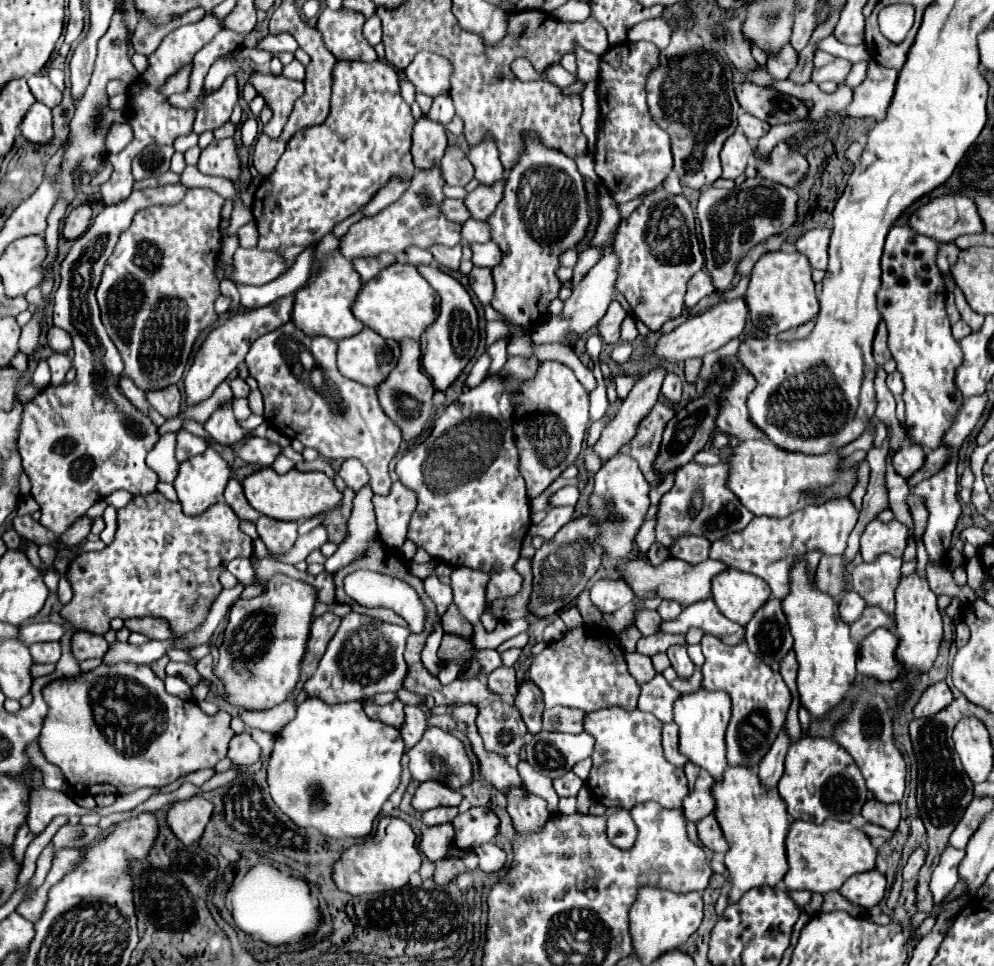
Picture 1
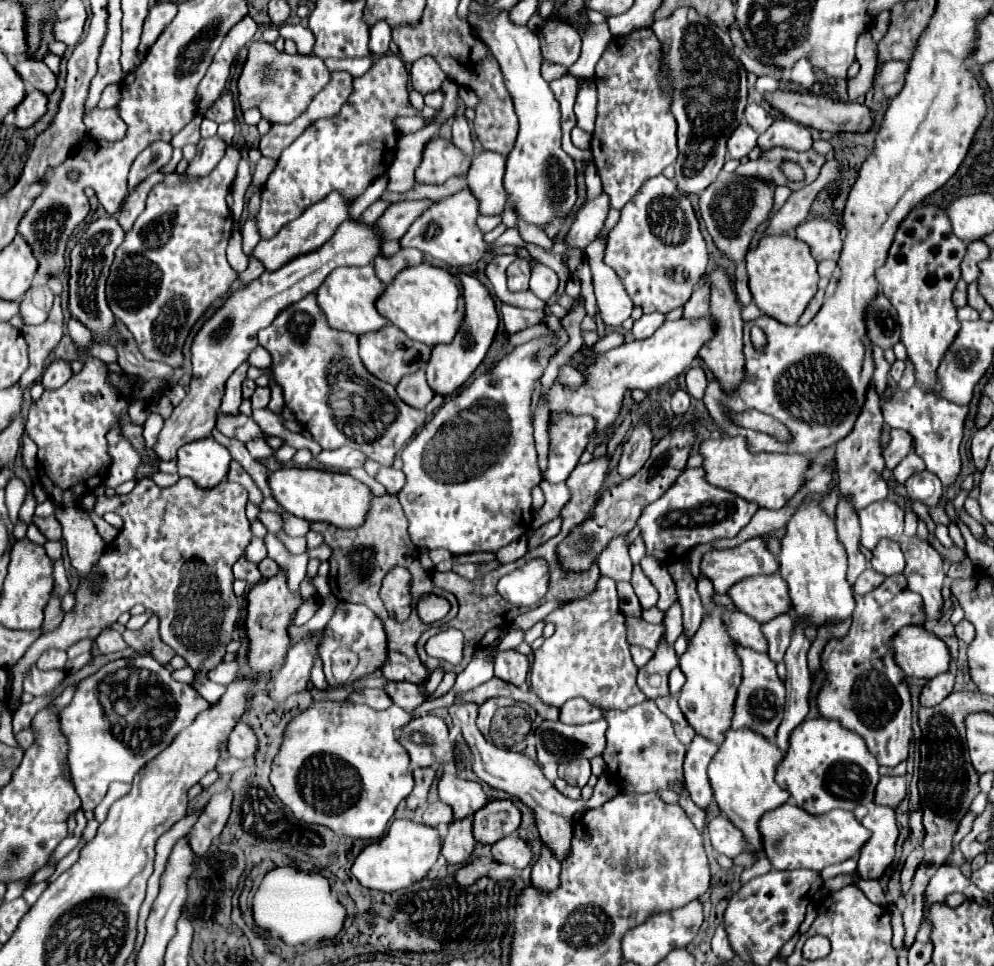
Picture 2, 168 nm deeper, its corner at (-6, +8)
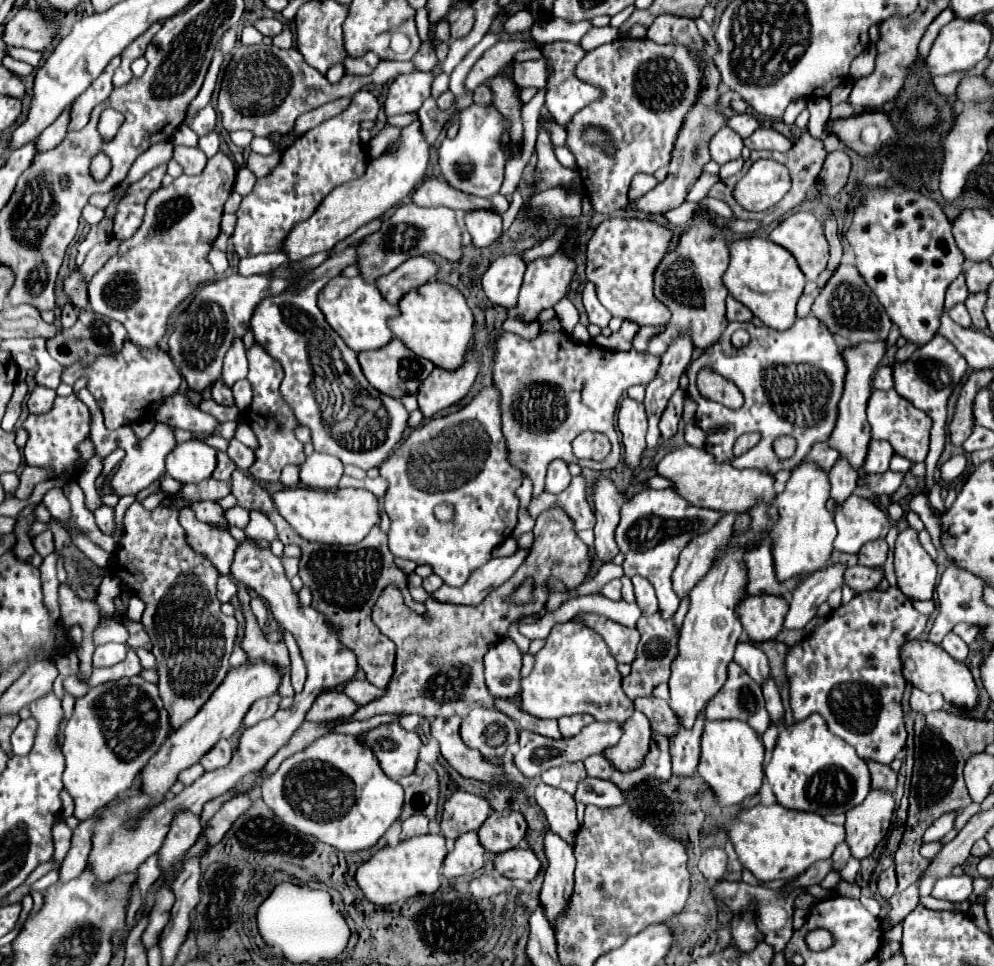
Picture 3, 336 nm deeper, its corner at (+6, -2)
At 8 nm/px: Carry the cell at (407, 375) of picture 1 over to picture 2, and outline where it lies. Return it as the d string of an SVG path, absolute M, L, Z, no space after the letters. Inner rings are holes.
M420 370L420 372L416 372L416 374L404 376L404 378L400 380L400 384L396 386L396 390L398 390L398 396L400 396L406 404L410 404L410 406L414 406L414 408L424 408L424 406L432 400L432 396L434 396L432 388L430 388L428 382L426 382L424 370Z

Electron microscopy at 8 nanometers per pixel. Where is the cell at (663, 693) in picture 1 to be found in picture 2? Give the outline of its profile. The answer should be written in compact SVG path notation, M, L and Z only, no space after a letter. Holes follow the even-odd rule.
M662 636L658 648L654 650L652 660L638 670L638 686L646 694L646 698L654 700L658 696L668 694L668 674L676 666L678 666L678 656L670 644L664 644Z

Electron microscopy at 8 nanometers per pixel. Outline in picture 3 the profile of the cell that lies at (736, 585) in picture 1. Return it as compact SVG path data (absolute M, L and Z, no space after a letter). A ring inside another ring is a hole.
M746 596L736 608L750 642L764 642L780 632L788 602L784 596Z

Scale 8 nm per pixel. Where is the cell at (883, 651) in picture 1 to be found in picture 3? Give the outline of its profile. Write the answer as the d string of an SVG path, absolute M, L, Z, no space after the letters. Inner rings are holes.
M924 638L908 640L900 650L900 660L902 660L902 674L908 684L912 684L924 692L942 692L944 700L958 708L974 708L976 706L978 688L972 680L970 670L966 668L966 664L948 656L940 646L932 644L930 640L924 640Z

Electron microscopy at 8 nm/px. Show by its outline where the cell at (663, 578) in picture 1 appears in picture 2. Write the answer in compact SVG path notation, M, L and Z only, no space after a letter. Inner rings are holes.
M750 538L744 544L728 550L712 550L702 558L702 572L712 580L716 592L728 592L736 582L750 578L750 576L768 576L778 572L778 558L764 548L764 540Z

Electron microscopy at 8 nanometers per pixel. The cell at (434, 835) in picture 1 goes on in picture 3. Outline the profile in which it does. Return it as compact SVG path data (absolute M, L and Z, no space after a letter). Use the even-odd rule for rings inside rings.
M466 832L456 838L454 848L444 858L444 876L446 878L458 878L458 876L470 876L476 870L484 866L486 850L478 842L476 832Z

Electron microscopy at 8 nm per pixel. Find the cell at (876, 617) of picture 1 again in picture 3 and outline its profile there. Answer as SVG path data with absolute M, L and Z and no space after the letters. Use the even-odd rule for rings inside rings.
M888 586L886 590L872 590L872 592L864 592L864 594L858 594L854 596L846 606L840 606L836 610L832 610L830 618L826 620L826 624L822 624L820 628L816 628L808 638L804 638L804 642L800 642L798 646L794 646L788 656L786 656L786 674L790 678L790 704L792 704L792 714L796 720L806 720L810 714L820 714L826 722L828 722L828 728L834 736L846 740L850 746L854 746L854 750L858 752L858 756L864 760L864 762L880 762L880 764L890 764L896 754L902 750L904 742L906 742L906 728L904 728L904 714L902 714L902 694L904 694L904 686L906 686L906 680L902 678L902 664L900 664L900 658L898 658L898 652L900 652L900 646L906 642L906 640L912 640L912 638L920 638L924 628L928 624L928 616L920 614L912 602L908 602L908 598L904 598L904 594L900 594L900 588L898 586Z

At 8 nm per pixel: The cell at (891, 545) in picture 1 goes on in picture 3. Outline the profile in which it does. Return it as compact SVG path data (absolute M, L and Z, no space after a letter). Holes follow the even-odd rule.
M854 494L848 498L848 502L836 508L834 522L838 528L834 548L848 554L858 554L866 542L886 538L890 530L888 514L874 500Z

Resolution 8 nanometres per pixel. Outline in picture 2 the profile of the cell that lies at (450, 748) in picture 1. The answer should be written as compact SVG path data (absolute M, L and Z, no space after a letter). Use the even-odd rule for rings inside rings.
M438 716L412 718L398 734L414 766L432 766L452 762L460 752L448 738L448 728Z

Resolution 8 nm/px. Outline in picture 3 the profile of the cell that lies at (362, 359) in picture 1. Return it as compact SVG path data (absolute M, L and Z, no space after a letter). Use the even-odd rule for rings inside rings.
M392 338L386 346L376 348L376 350L368 350L368 352L358 352L358 362L362 366L362 372L366 376L366 380L380 390L382 394L388 394L392 398L400 398L404 394L414 394L416 388L420 386L420 382L432 372L434 364L418 354L414 354L412 350L408 350L398 338Z

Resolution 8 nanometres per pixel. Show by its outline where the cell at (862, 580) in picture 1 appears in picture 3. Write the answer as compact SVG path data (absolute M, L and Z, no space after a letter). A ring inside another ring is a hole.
M876 540L876 542L868 542L860 548L858 564L866 566L866 568L880 568L880 566L884 566L886 558L888 558L886 540Z

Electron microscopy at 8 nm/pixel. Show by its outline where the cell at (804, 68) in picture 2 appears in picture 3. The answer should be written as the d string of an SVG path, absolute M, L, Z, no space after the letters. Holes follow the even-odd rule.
M798 98L796 102L792 102L792 104L786 108L786 114L784 114L782 120L784 120L786 124L792 124L792 122L796 120L796 116L798 116L804 108L806 108L806 100L804 100L804 98Z

